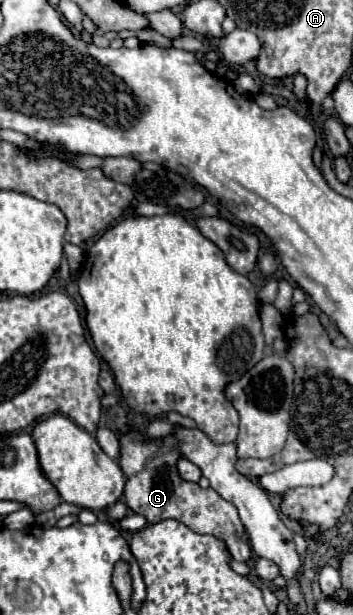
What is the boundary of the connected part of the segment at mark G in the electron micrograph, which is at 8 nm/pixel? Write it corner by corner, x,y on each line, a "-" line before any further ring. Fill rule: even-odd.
125,435
121,439
121,455
119,465
127,477
125,483
125,503
135,513
143,515
149,523
159,523
163,519
175,519
183,525
187,525
195,533
213,535
221,539
233,559
237,561
249,561
251,547
241,543
235,533
243,531
243,523
237,515
237,509
233,503
225,501
215,489
201,489
197,483
183,481
175,469
177,459
181,457
179,445
175,445
175,437
167,435
161,441
145,443
145,435

